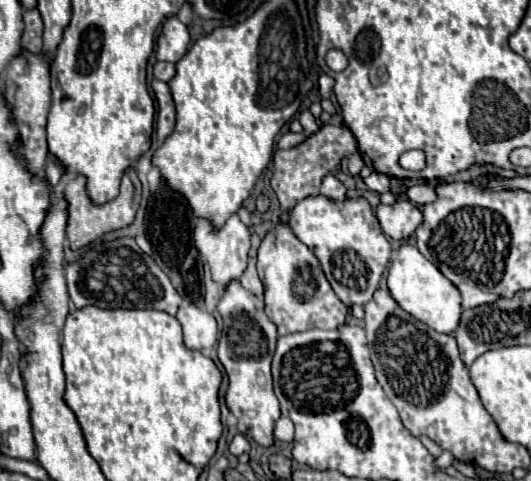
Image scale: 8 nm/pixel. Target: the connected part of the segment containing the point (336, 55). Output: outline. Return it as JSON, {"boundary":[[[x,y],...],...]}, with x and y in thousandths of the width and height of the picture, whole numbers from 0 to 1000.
{"boundary":[[[621,102],[614,114],[614,131],[625,148],[644,148],[652,143],[652,114],[640,102]]]}

